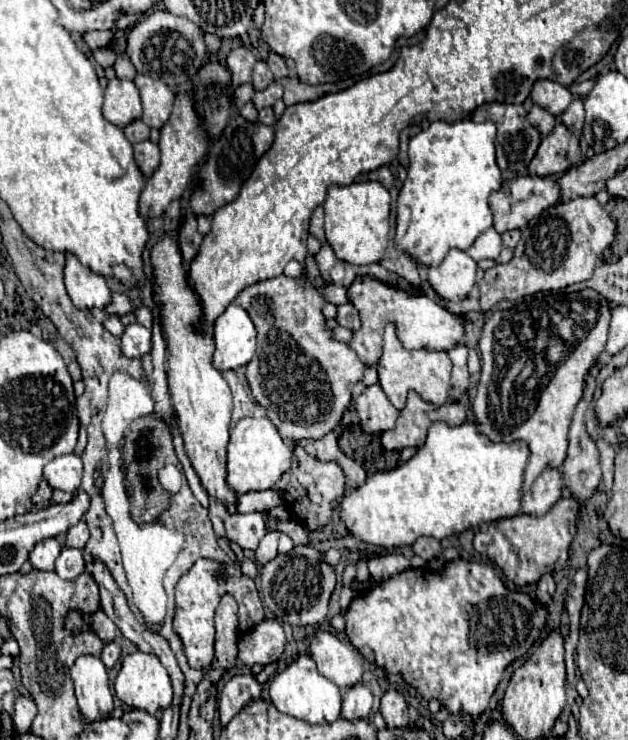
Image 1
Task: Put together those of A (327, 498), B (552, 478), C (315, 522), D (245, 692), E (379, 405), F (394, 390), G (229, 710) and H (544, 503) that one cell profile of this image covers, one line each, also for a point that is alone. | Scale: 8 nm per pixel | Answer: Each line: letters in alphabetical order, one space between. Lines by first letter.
A C
B H
D G
E
F

